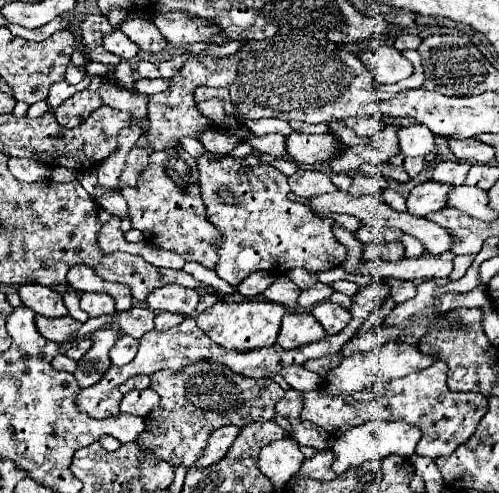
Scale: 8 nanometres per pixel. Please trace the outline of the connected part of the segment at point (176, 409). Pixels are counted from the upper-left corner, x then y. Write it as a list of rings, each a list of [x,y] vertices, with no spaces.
[[[215,363],[189,365],[183,373],[159,371],[151,377],[151,389],[161,395],[161,401],[146,416],[145,431],[136,442],[173,467],[191,467],[201,457],[209,433],[219,427],[235,425],[243,429],[255,421],[271,421],[277,401],[285,397],[285,391],[273,379],[247,379]]]

